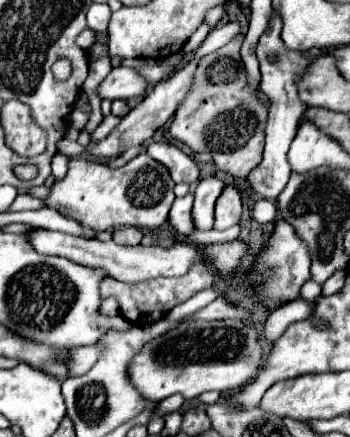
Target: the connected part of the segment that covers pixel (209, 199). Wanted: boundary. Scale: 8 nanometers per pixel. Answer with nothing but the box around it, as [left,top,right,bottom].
[192,177,224,231]

